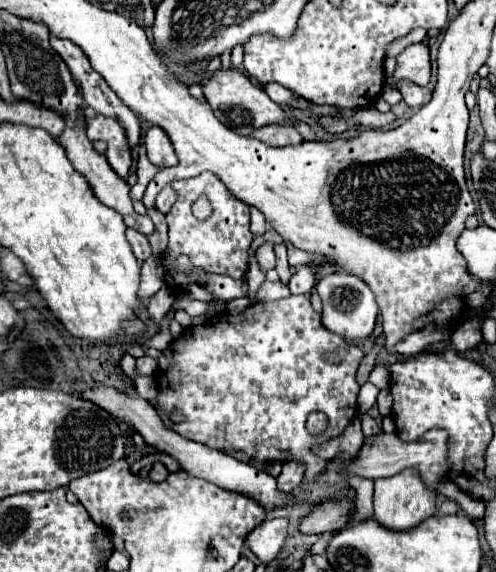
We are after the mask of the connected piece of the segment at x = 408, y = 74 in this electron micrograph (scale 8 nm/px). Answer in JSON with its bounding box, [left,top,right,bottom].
[385,44,431,86]

